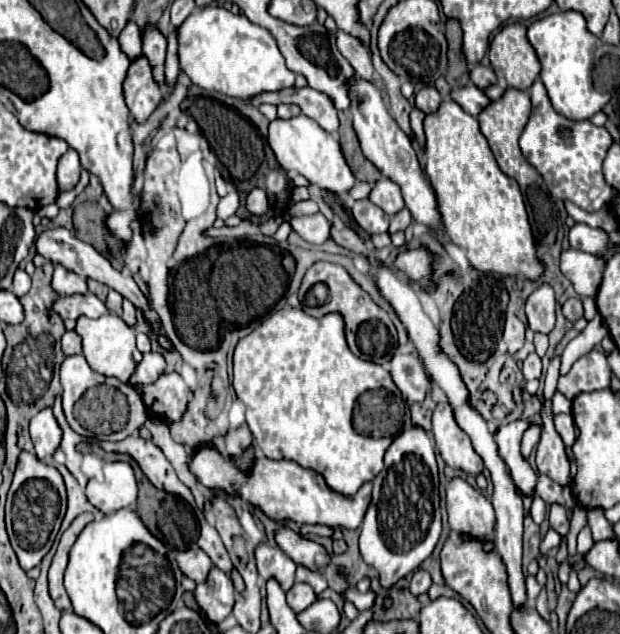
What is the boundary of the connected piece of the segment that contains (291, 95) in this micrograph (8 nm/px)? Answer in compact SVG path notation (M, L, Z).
M289 87L289 89L281 89L281 91L273 91L273 93L259 93L255 97L249 99L251 105L259 107L261 103L295 103L301 107L301 111L315 119L325 131L335 133L339 127L339 119L337 119L337 107L333 105L331 97L327 93L315 91L311 87Z

